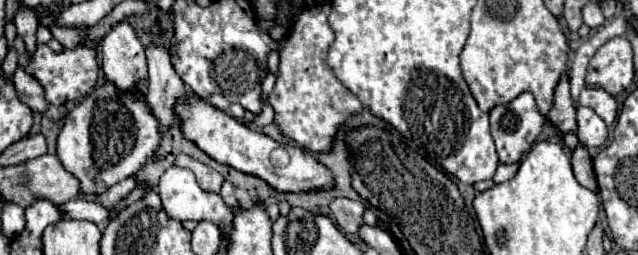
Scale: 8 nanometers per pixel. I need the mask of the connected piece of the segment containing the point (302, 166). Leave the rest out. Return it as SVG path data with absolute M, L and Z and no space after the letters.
M186 96L174 104L174 112L178 118L178 126L182 136L194 142L202 152L206 152L216 162L228 164L240 172L260 176L278 192L308 192L318 188L332 188L334 180L326 166L316 162L312 154L298 146L280 144L268 138L262 132L254 132L252 128L244 126L242 122L234 120L226 112L210 106L206 100L198 96Z

